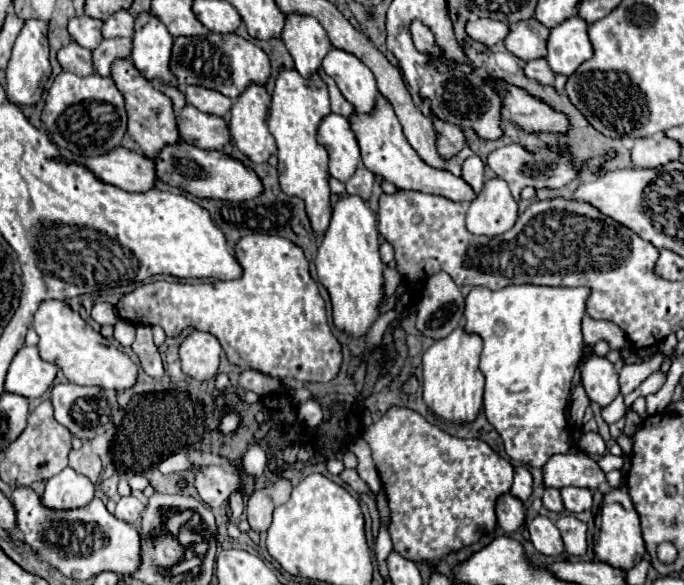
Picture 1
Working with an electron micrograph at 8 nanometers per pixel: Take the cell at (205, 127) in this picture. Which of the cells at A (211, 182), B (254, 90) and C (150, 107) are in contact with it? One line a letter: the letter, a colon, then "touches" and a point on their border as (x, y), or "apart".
A: touches (199, 147)
B: touches (229, 128)
C: touches (177, 126)

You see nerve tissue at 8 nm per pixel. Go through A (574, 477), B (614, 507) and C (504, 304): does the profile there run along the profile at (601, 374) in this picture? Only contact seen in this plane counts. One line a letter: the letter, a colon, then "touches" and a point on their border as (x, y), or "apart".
A: apart
B: apart
C: touches (581, 360)

